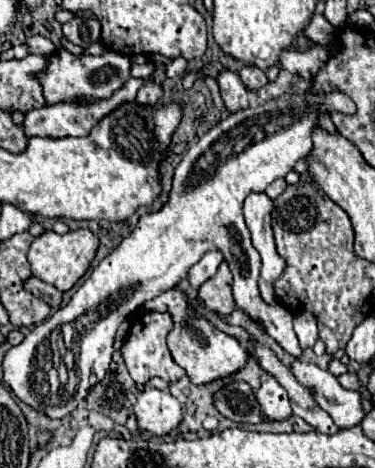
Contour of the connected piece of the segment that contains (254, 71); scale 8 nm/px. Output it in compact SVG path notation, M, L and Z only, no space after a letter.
M245 65L239 71L239 77L241 77L241 81L245 83L247 89L259 89L259 87L263 87L267 83L265 71L261 71L259 67L253 67L253 65Z

